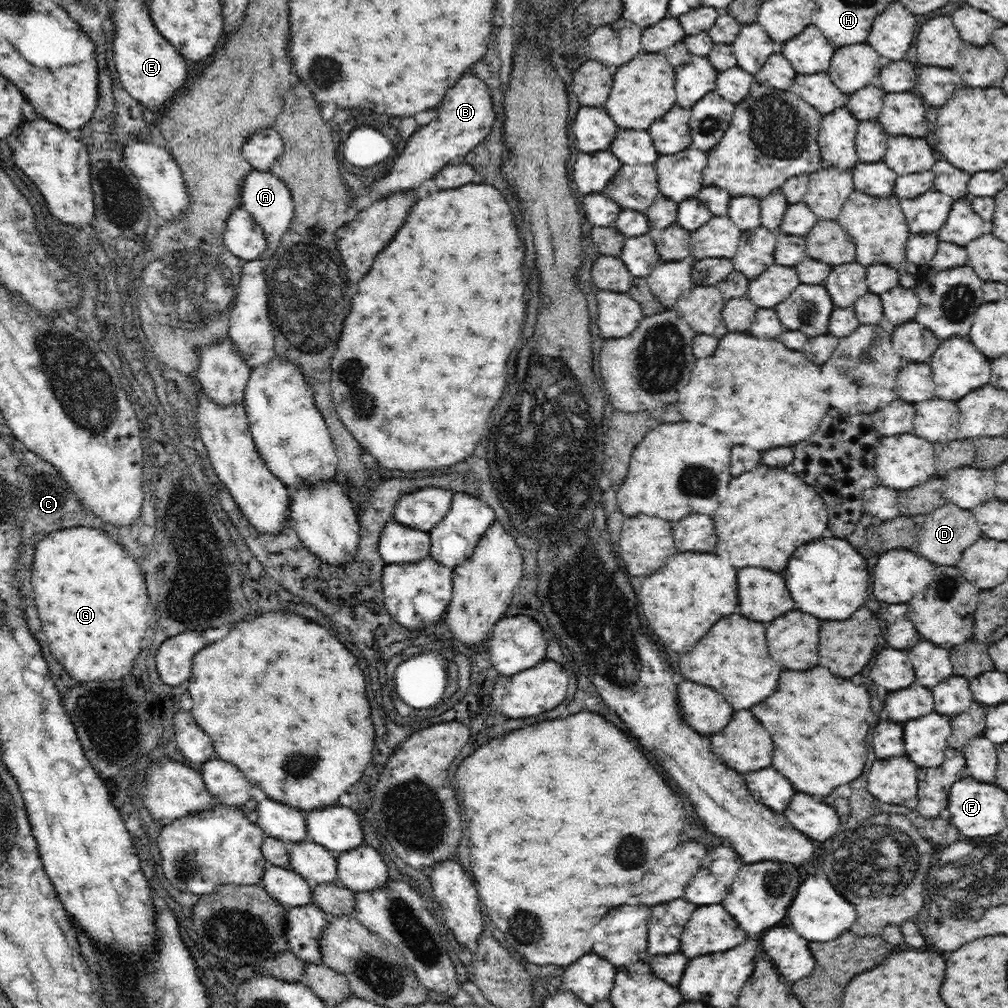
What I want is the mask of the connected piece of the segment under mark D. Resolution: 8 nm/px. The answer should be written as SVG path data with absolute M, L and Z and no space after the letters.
M946 504L926 515L926 520L918 526L918 554L930 560L934 566L954 566L960 563L964 552L976 544L983 535L973 510L958 508L956 504Z

